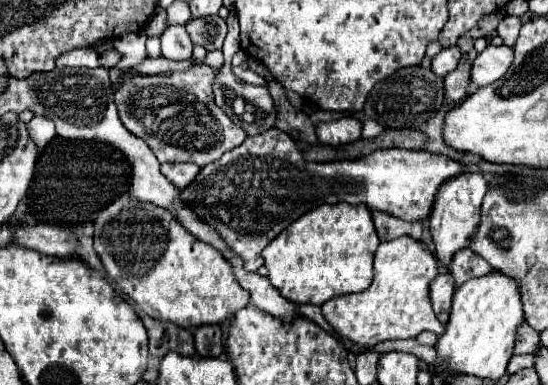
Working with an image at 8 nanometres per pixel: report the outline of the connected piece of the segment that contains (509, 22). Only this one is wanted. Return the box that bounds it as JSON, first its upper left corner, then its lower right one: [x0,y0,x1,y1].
[497,16,523,46]

